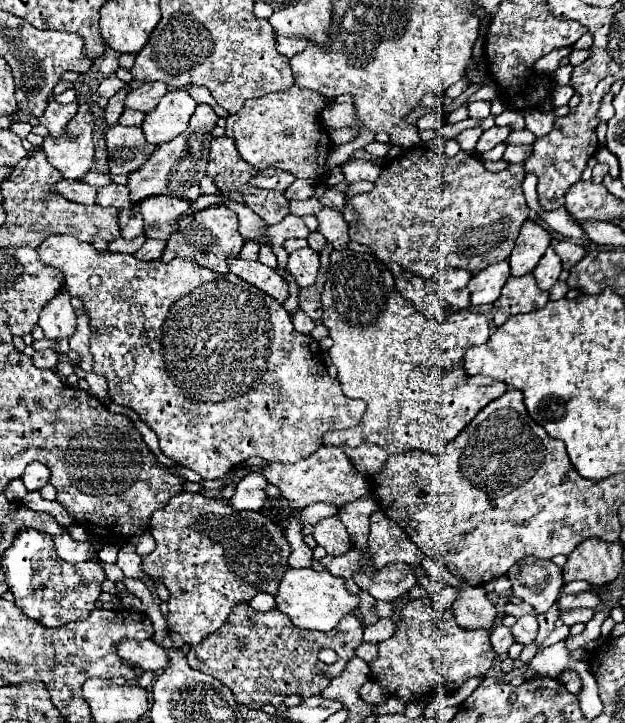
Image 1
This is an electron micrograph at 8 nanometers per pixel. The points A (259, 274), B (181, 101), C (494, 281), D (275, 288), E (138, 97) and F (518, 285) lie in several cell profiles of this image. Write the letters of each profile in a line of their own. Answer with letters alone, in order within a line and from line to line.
A D
B
C
E
F

